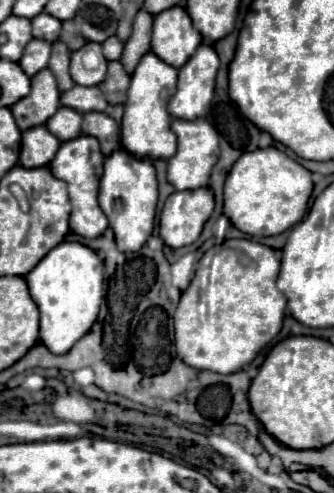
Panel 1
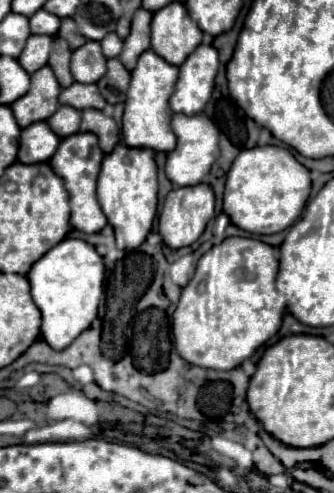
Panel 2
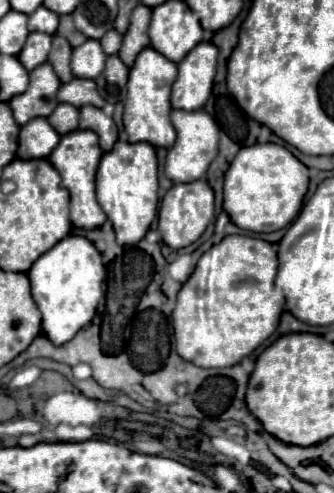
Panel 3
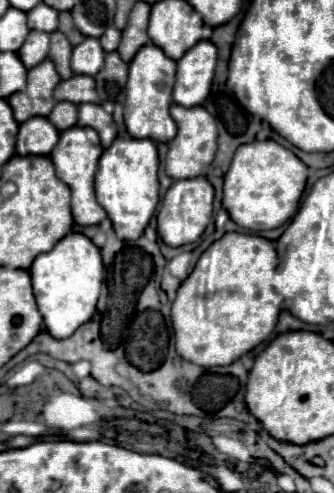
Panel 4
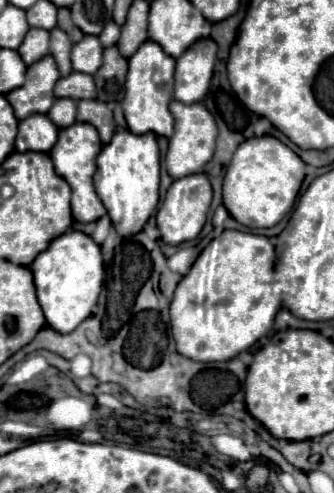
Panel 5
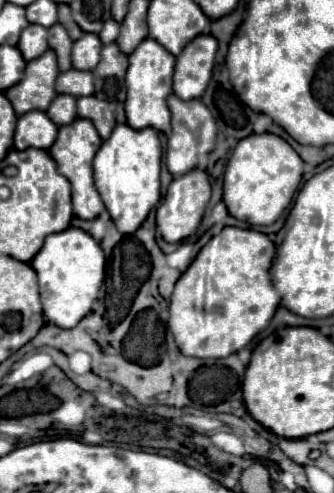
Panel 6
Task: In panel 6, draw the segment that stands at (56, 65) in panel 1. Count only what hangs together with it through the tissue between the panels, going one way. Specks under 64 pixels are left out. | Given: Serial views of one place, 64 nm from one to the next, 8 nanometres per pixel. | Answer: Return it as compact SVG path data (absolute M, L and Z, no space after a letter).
M54 24L52 28L48 28L48 44L50 44L50 50L56 52L60 72L70 70L70 68L72 68L72 64L70 64L72 40L70 40L70 36L68 36L68 32L64 30L62 24Z

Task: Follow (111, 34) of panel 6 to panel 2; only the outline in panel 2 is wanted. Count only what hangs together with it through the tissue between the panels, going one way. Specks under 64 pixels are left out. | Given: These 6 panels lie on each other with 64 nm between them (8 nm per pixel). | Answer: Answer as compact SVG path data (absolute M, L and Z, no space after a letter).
M112 32L112 36L106 36L102 42L102 52L106 58L116 58L122 52L122 40Z

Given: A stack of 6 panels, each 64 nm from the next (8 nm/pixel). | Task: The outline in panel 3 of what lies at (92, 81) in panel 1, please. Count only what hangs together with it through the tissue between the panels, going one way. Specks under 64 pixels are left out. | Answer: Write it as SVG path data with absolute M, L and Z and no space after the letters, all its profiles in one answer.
M86 40L82 46L72 52L72 74L76 78L94 80L104 70L106 54L98 40Z

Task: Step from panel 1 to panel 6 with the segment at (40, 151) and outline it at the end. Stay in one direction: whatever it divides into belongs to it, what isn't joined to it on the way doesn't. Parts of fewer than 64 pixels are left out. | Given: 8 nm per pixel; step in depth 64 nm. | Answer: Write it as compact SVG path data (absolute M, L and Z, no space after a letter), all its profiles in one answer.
M28 112L28 116L18 118L16 136L14 136L14 148L26 150L26 148L40 148L48 150L56 140L56 124L48 120L46 112Z

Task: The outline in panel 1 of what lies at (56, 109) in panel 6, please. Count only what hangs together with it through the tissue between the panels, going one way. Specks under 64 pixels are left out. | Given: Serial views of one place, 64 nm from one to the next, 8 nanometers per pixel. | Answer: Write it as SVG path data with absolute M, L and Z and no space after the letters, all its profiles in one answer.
M62 106L56 116L52 116L52 120L48 120L46 128L60 140L60 142L68 142L74 140L76 136L82 134L82 114Z

